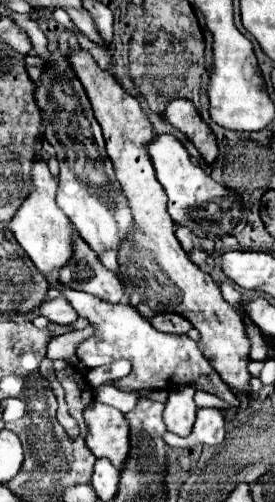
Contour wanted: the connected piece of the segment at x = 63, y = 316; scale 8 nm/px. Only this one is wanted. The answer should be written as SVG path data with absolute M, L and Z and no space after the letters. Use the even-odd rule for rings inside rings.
M62 296L44 300L38 310L26 312L26 318L30 318L30 320L34 320L36 316L46 316L50 322L58 322L58 324L72 324L78 318L76 314L72 314L72 308L68 306L66 300L62 300Z

